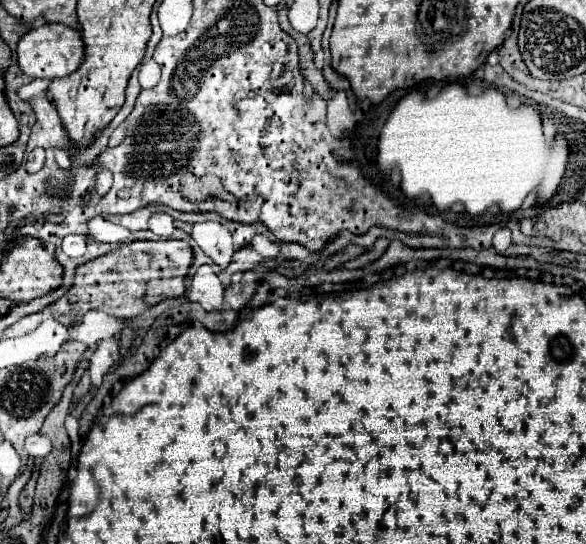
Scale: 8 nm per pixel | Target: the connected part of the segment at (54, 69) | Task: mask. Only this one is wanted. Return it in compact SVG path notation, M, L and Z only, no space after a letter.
M45 23L37 29L29 29L17 43L17 63L21 71L29 77L57 79L73 73L83 59L83 41L77 29L59 23Z

